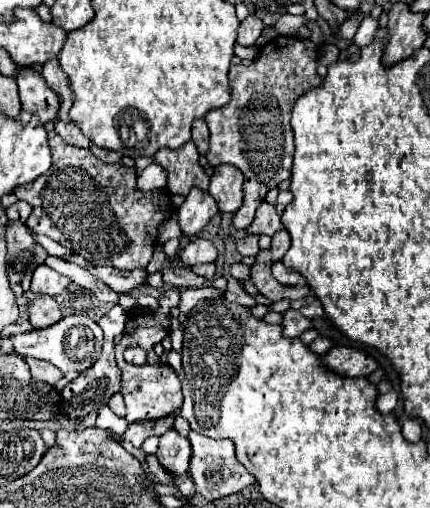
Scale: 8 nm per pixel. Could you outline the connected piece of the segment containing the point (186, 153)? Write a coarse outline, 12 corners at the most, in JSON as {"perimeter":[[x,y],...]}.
{"perimeter":[[193,141],[159,149],[155,161],[167,171],[167,189],[203,191],[209,177]]}

